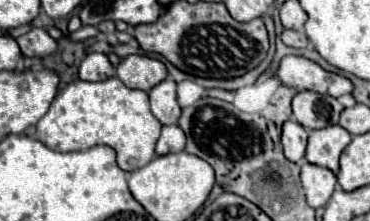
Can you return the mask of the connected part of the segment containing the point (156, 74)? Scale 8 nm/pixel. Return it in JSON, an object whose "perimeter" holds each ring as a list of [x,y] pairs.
{"perimeter":[[[126,56],[116,68],[116,76],[128,86],[136,90],[148,92],[152,86],[160,84],[168,72],[164,62],[150,56]]]}

